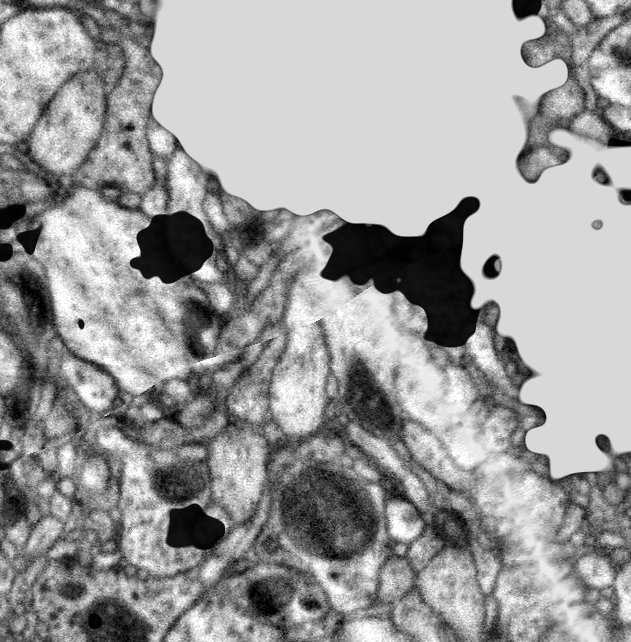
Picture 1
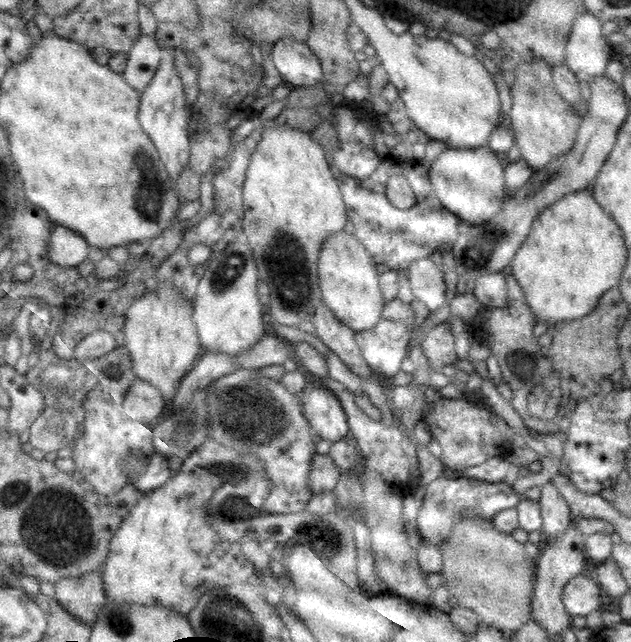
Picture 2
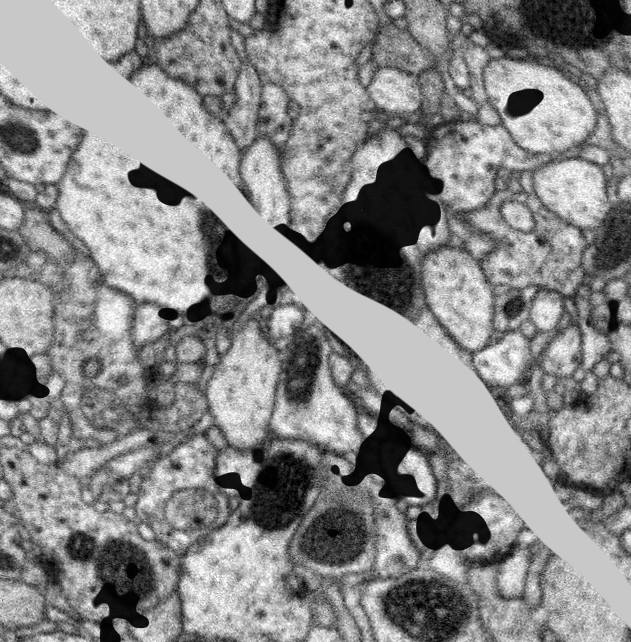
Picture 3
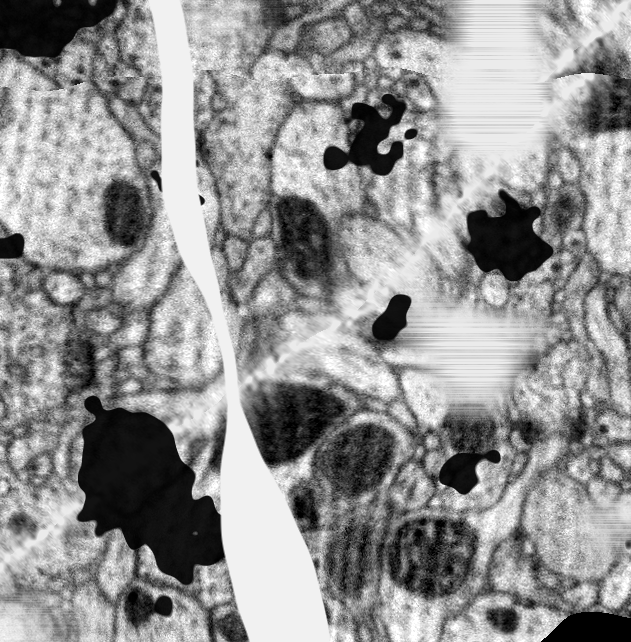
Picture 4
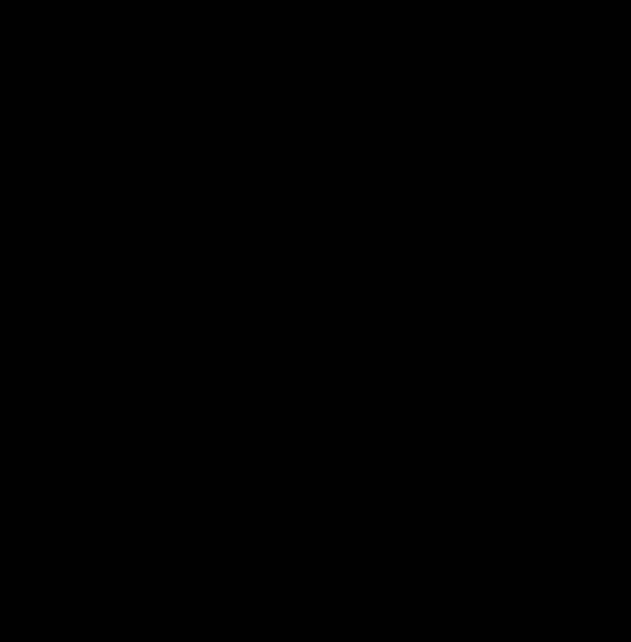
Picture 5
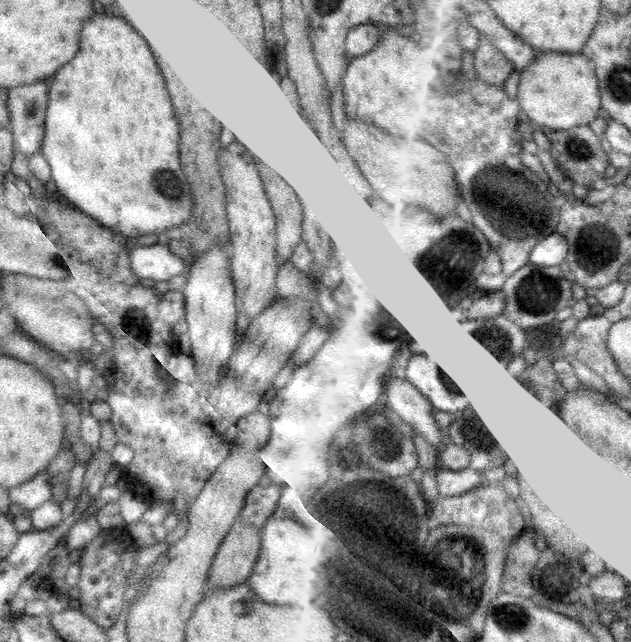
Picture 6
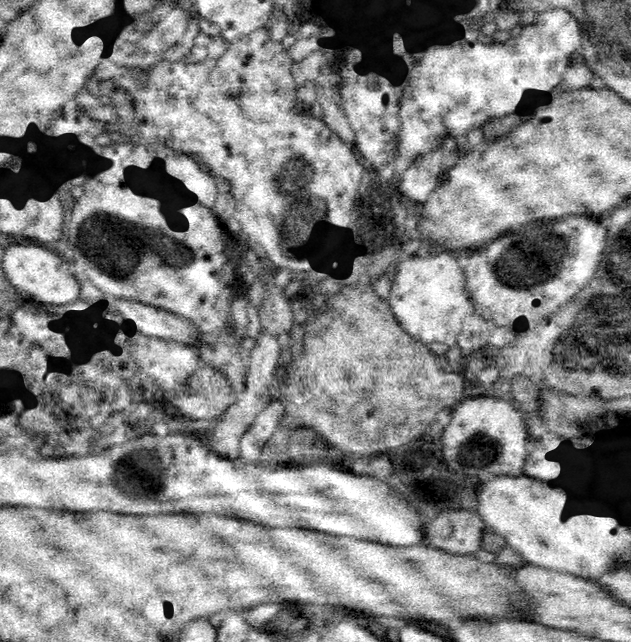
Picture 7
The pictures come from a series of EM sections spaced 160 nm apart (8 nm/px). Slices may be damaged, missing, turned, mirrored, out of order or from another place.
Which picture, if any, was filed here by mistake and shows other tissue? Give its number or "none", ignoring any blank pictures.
7

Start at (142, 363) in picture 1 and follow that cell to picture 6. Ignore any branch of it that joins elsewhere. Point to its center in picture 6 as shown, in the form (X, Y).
(111, 126)

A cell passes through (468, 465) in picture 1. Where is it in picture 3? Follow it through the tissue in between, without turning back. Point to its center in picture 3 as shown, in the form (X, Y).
(502, 364)

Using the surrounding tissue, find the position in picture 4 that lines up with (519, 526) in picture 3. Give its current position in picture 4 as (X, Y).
(512, 462)

